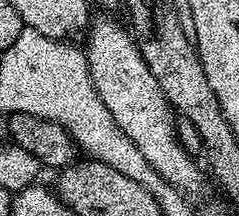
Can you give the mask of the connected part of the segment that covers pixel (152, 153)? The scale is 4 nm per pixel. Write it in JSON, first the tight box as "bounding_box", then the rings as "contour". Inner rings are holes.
{"bounding_box":[84,18,202,194],"contour":[[[118,18],[95,19],[85,37],[84,51],[96,86],[96,94],[108,106],[116,126],[136,142],[136,150],[148,158],[148,162],[162,175],[173,188],[183,194],[191,194],[202,184],[202,172],[198,160],[186,152],[186,147],[178,137],[175,109],[164,98],[152,70],[144,62],[138,49],[138,41],[128,31],[127,25]]]}

